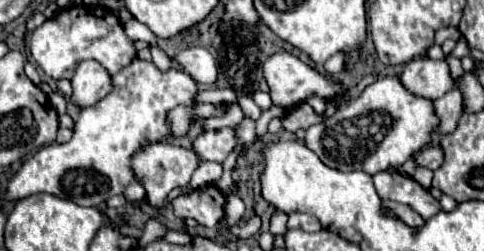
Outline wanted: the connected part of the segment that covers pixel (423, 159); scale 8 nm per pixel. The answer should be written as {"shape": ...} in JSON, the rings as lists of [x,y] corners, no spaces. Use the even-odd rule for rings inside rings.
{"shape":[[[438,145],[424,147],[422,151],[418,151],[418,153],[414,155],[414,163],[416,163],[416,167],[426,167],[426,169],[436,171],[436,167],[440,167],[440,163],[442,163],[440,147],[438,147]]]}

